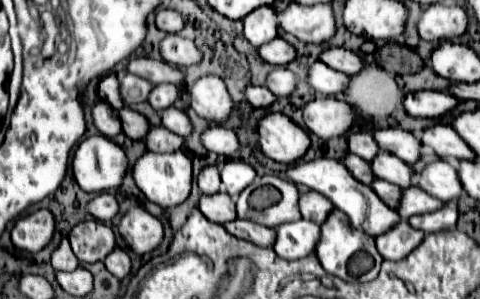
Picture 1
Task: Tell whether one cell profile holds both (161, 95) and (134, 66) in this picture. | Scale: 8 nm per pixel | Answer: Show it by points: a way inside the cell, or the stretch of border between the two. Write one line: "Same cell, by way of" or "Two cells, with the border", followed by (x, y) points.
Two cells, with the border (153, 86), (168, 83), (175, 84), (176, 86), (179, 86), (182, 89)

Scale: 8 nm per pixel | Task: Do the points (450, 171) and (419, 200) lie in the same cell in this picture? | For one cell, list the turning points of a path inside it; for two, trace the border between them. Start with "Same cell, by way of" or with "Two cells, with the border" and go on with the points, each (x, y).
Two cells, with the border (415, 184), (424, 192), (445, 203)

